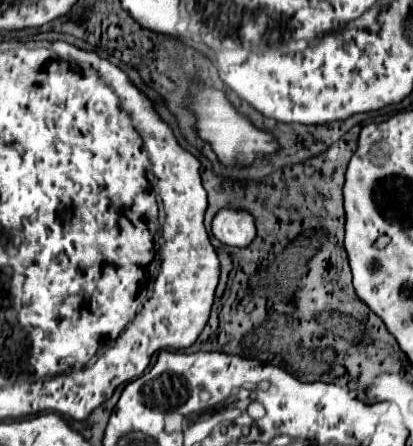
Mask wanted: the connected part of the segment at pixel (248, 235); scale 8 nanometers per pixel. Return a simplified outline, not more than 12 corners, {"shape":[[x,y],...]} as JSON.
{"shape":[[222,207],[212,233],[224,245],[246,247],[256,237],[248,211]]}

